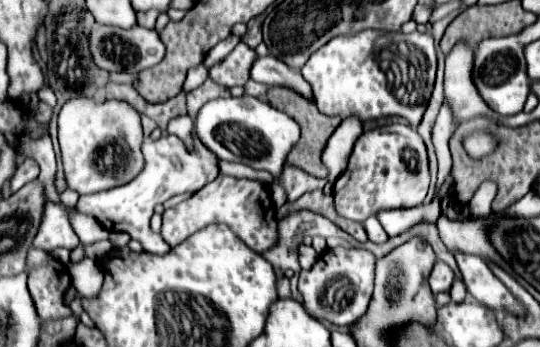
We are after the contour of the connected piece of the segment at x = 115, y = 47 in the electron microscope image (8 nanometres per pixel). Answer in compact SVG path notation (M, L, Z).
M96 25L90 35L90 51L94 57L94 63L100 69L106 71L124 71L124 73L140 73L148 67L154 67L164 57L164 43L160 41L160 35L156 31L148 31L144 27L134 29L118 29L118 27L106 27Z

